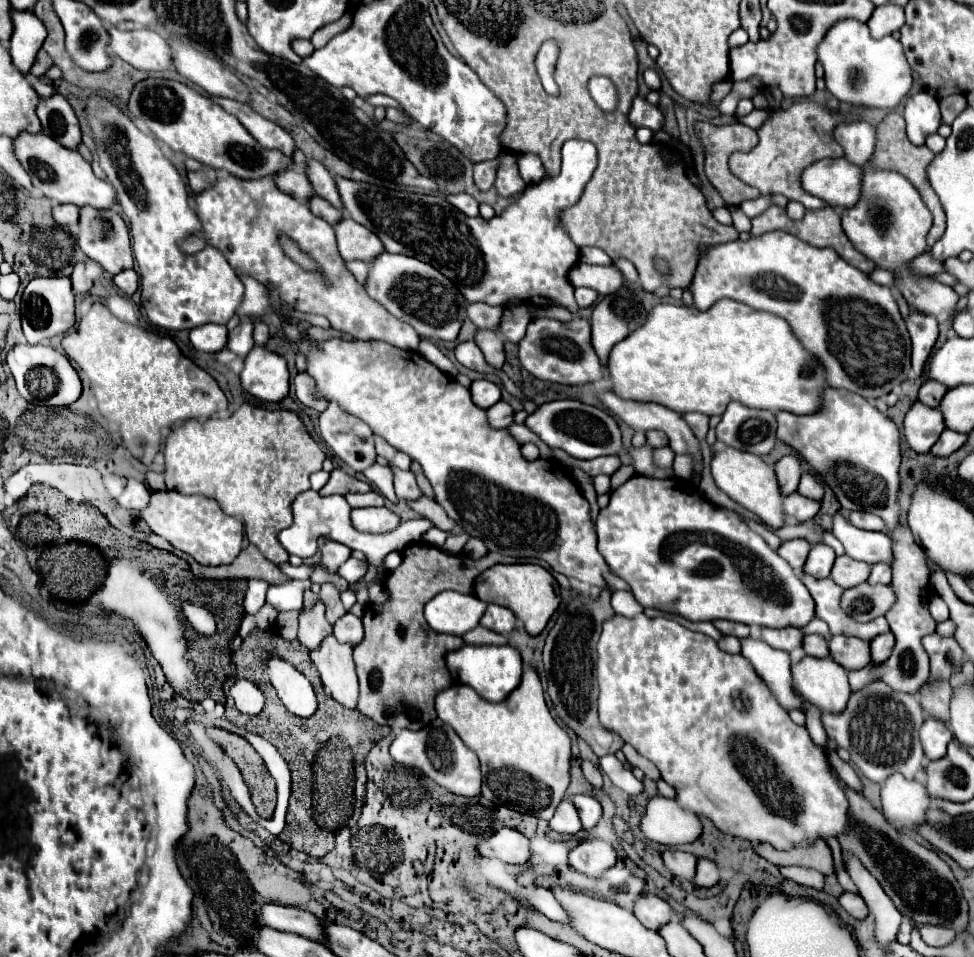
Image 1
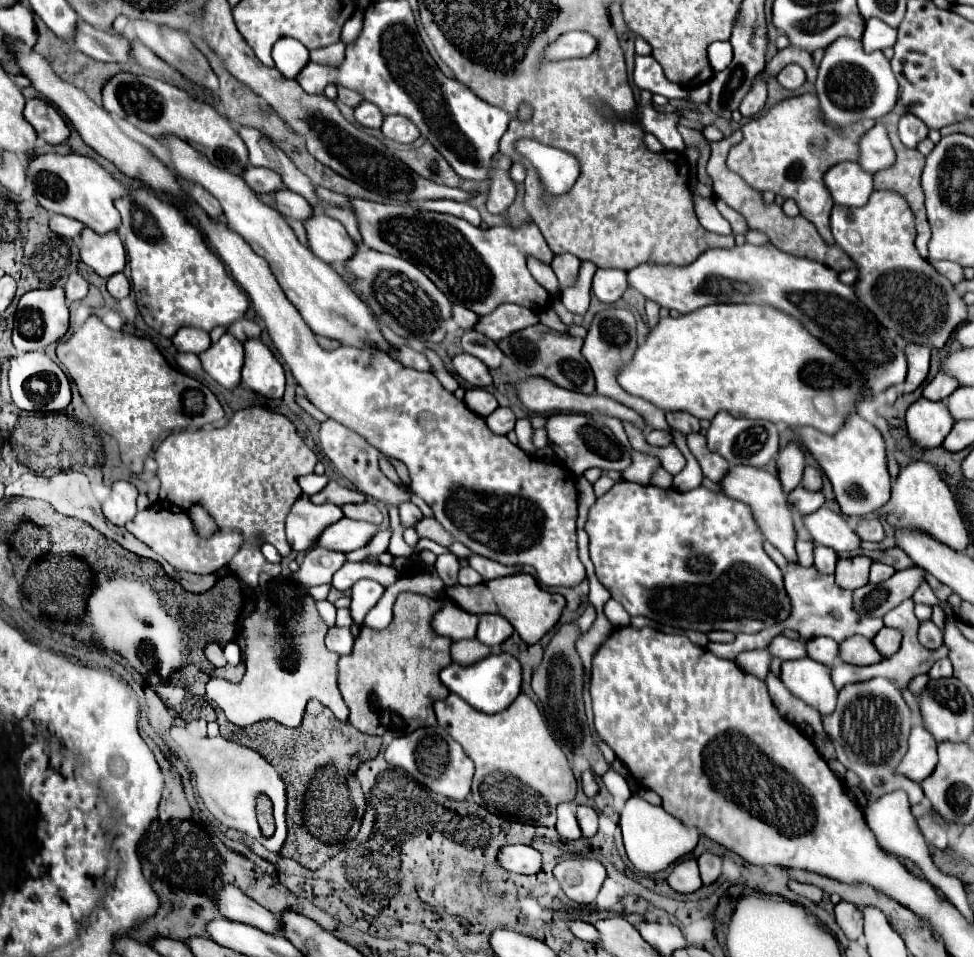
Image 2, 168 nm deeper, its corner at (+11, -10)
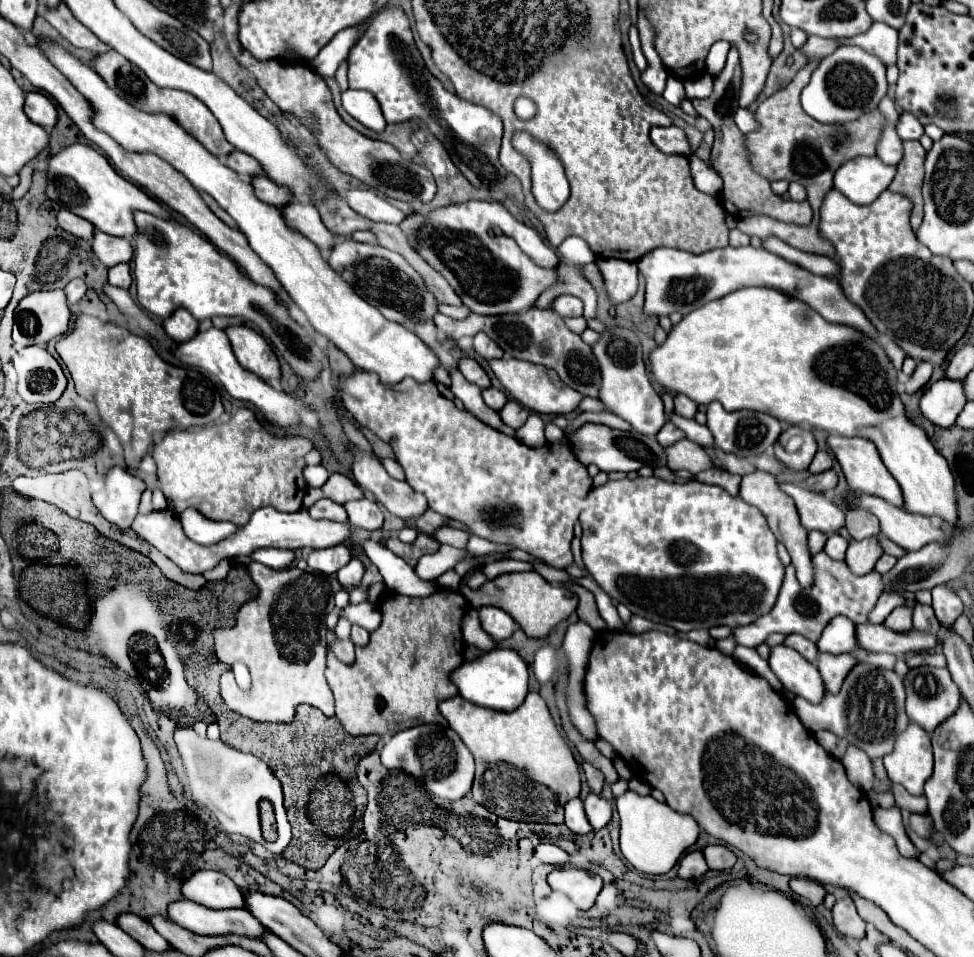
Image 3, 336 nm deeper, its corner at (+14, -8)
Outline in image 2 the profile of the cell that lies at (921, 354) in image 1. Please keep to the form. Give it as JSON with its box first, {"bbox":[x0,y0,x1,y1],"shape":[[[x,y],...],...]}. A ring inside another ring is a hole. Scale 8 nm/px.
{"bbox":[903,342,931,392],"shape":[[[909,342],[905,348],[905,356],[907,356],[907,378],[903,382],[903,390],[913,392],[921,386],[921,382],[925,380],[925,376],[929,372],[931,348],[923,346],[923,344]]]}

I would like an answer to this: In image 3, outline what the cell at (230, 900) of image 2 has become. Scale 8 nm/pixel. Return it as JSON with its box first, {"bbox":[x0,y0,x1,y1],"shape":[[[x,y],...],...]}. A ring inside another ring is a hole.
{"bbox":[182,870,242,908],"shape":[[[198,870],[182,882],[182,894],[208,908],[242,908],[242,890],[222,872]]]}

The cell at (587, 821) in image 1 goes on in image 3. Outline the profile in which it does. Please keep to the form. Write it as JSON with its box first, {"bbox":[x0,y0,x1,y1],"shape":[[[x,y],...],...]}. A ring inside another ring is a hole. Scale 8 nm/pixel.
{"bbox":[584,792,612,830],"shape":[[[590,792],[588,798],[584,800],[584,808],[586,808],[586,816],[594,830],[604,828],[612,818],[612,804],[594,792]]]}

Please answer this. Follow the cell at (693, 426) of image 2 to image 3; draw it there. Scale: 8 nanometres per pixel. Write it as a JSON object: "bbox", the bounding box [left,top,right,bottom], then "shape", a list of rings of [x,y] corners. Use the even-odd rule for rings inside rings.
{"bbox":[674,394,696,418],"shape":[[[684,394],[674,396],[674,408],[676,408],[678,414],[682,414],[686,418],[694,418],[694,414],[696,414],[696,402],[686,398]]]}

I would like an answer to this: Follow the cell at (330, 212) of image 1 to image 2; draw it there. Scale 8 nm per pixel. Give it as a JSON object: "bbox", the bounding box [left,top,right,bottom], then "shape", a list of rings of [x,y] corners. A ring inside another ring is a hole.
{"bbox":[275,190,313,222],"shape":[[[279,190],[275,192],[275,198],[277,198],[277,210],[283,214],[283,216],[291,216],[295,220],[301,220],[301,222],[307,222],[311,216],[313,216],[313,206],[301,198],[299,194],[291,192],[291,190]]]}

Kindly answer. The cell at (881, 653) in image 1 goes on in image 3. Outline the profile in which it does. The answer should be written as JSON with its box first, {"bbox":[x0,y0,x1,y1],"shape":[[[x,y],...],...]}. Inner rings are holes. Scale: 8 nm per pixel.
{"bbox":[886,606,912,632],"shape":[[[898,606],[894,612],[886,618],[886,626],[894,628],[896,632],[906,632],[912,628],[912,608],[910,606]]]}

